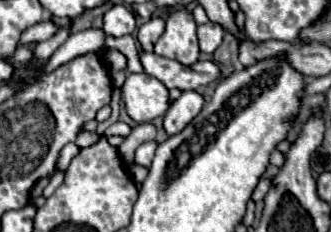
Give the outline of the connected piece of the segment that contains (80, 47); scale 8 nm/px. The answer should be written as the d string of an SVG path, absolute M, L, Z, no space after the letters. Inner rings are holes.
M87 28L87 30L71 34L67 38L67 42L51 56L51 60L49 60L49 64L45 66L43 72L51 72L53 68L73 60L75 56L101 50L103 44L105 44L105 38L107 38L107 34L103 32L103 28Z

